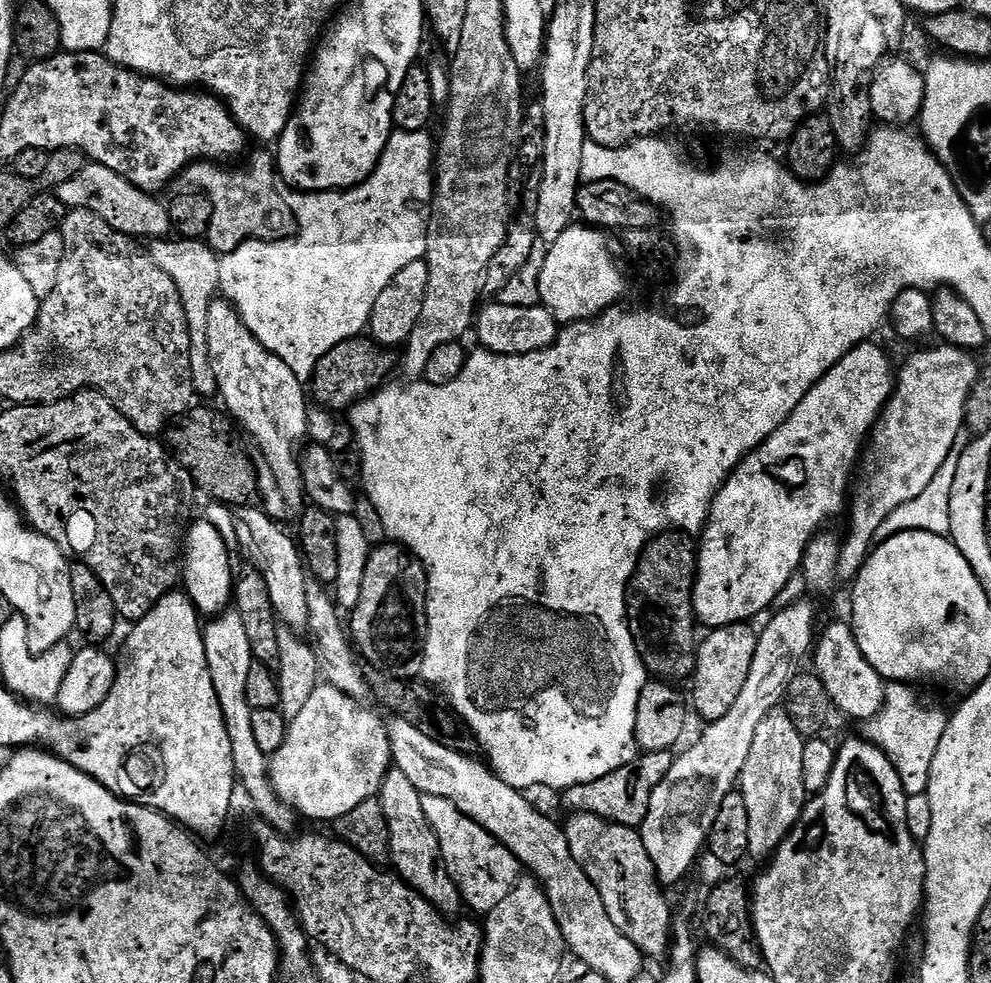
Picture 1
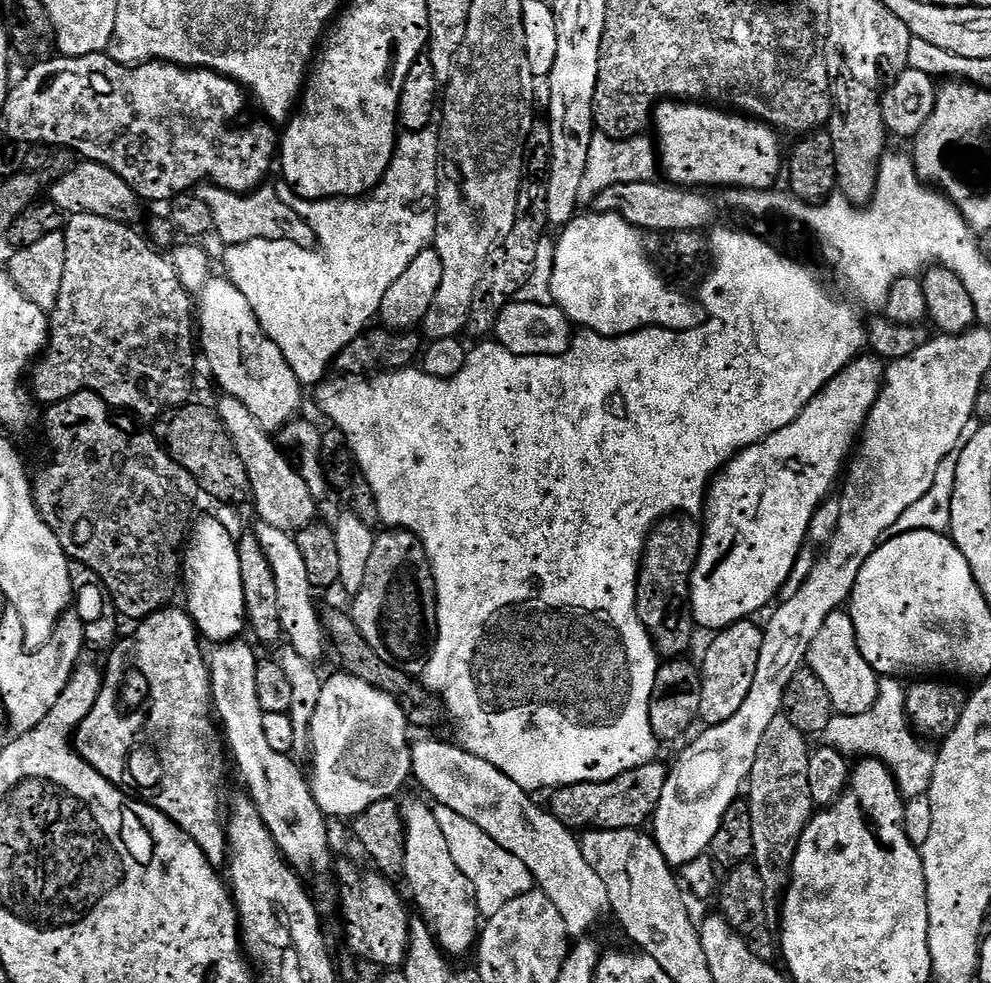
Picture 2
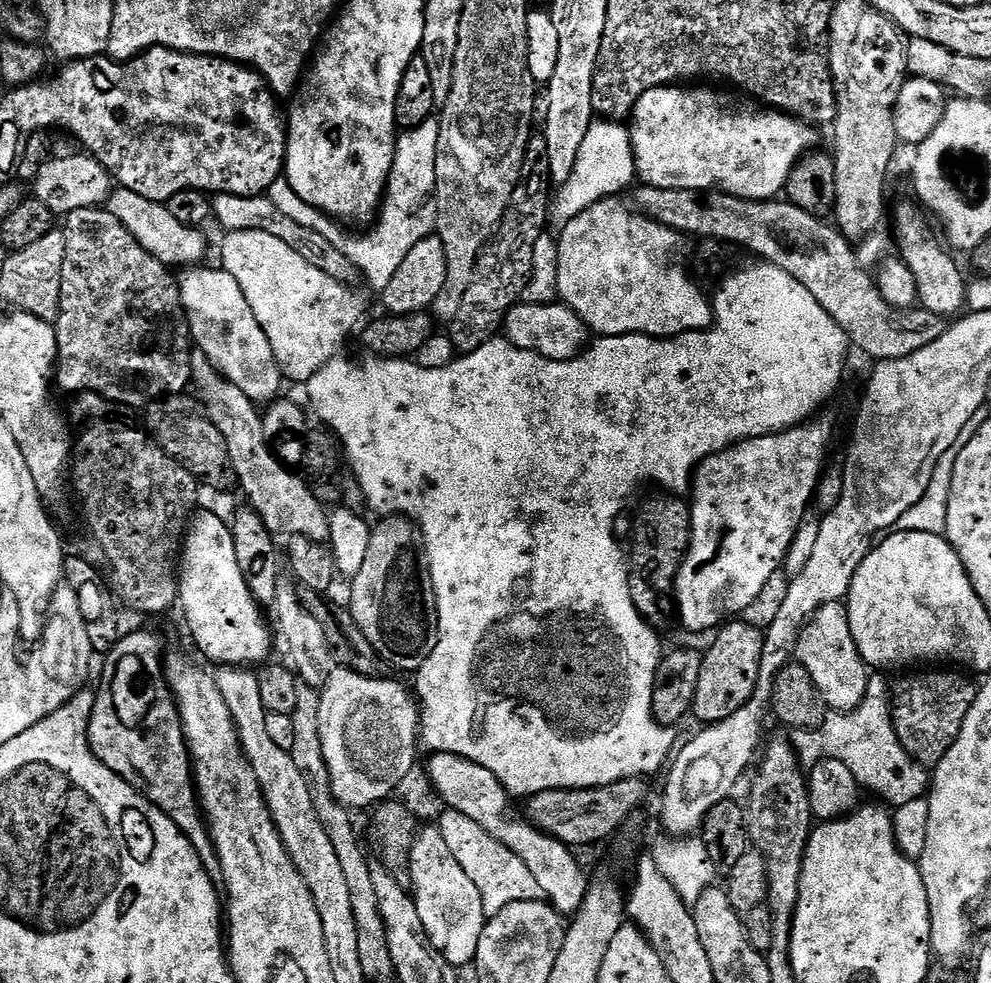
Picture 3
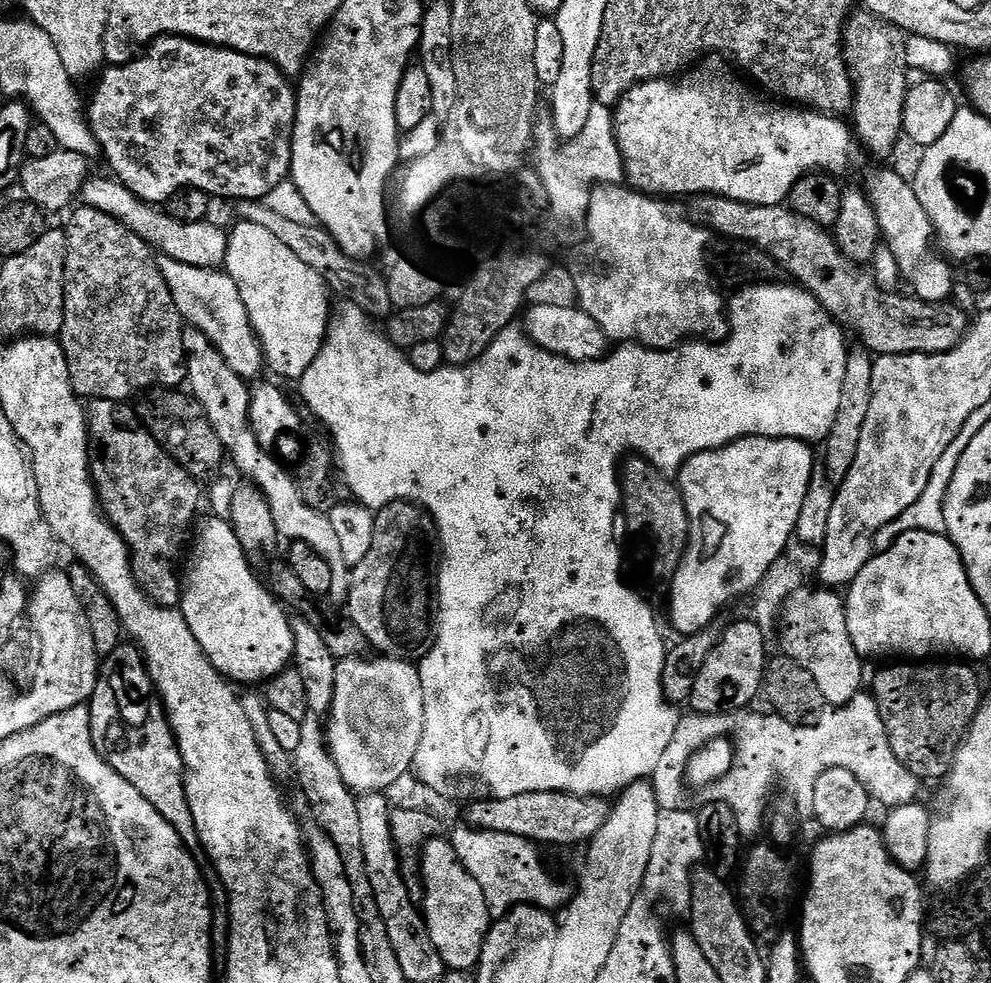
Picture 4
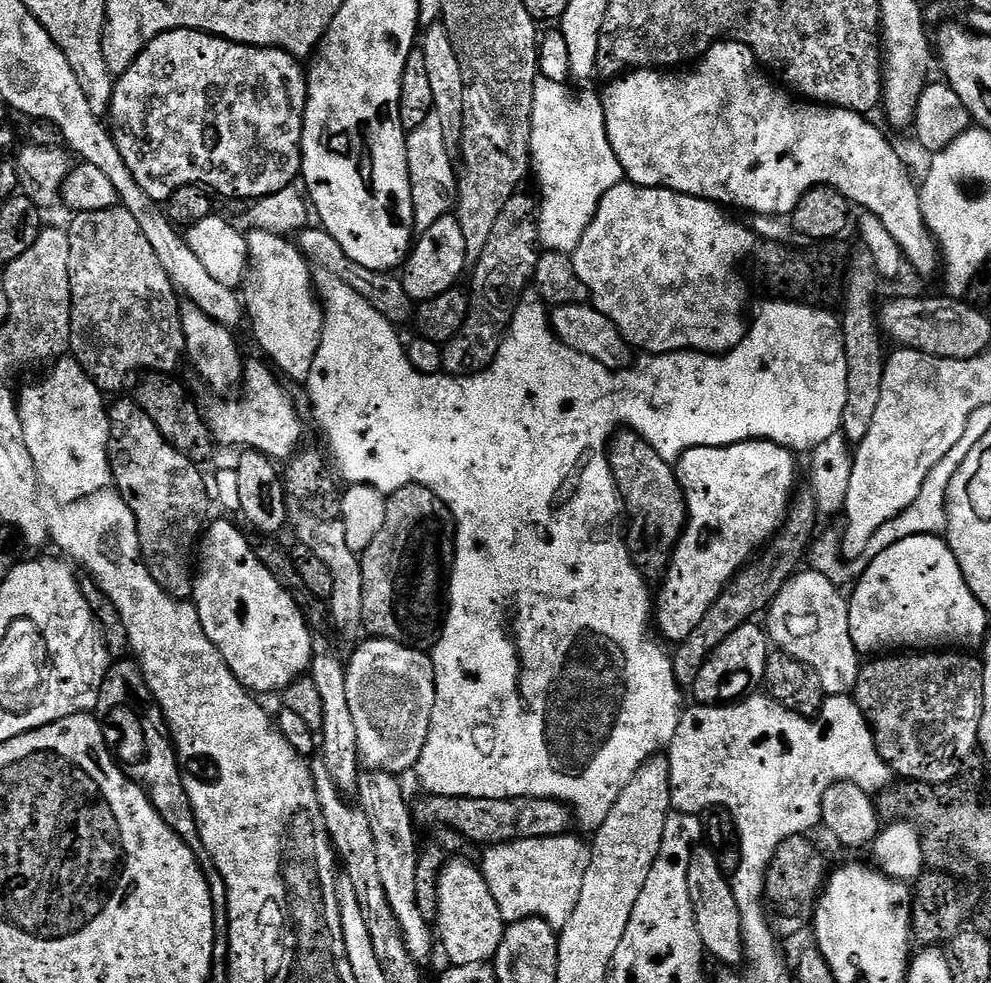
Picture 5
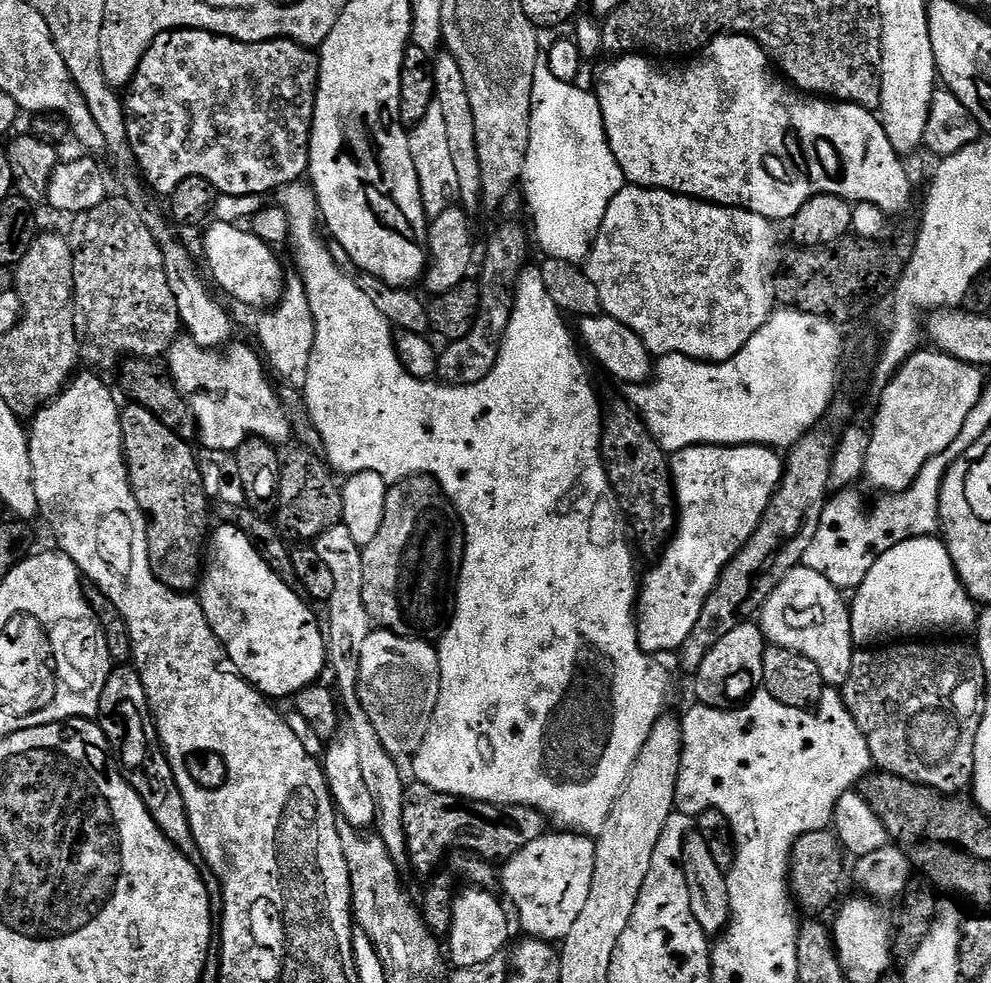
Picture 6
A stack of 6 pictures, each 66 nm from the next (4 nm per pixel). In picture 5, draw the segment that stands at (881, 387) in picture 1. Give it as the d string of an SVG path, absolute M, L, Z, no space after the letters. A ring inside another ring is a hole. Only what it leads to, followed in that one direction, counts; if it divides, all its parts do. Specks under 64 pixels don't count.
M744 440L740 444L727 444L721 448L690 448L680 455L675 469L676 477L680 480L684 497L688 503L688 525L684 527L682 538L678 542L676 551L672 554L672 564L668 568L668 573L664 575L664 579L659 585L659 588L661 587L660 597L657 595L654 600L654 624L655 627L656 624L660 627L660 632L666 639L672 640L671 642L686 639L694 630L694 626L698 626L698 622L702 622L702 618L706 618L706 610L710 610L712 603L724 593L728 582L736 577L737 572L745 567L771 541L773 536L779 533L784 523L784 517L788 515L789 503L794 496L792 487L796 484L796 460L792 456L795 456L793 449L784 448L769 440Z

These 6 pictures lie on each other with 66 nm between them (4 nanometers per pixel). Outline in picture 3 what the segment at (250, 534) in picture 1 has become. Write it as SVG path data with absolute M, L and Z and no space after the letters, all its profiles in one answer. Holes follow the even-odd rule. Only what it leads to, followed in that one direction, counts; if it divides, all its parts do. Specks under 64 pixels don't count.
M281 582L278 586L278 594L274 598L274 602L270 605L270 612L276 615L276 624L274 620L274 630L278 639L278 648L284 651L283 659L289 668L296 673L297 677L305 685L317 690L323 689L326 682L330 682L330 674L338 667L336 660L330 654L330 646L326 642L326 633L322 631L322 625L314 619L314 614L310 614L310 610L306 610L306 606L302 606L300 601L300 593L297 585L292 582Z

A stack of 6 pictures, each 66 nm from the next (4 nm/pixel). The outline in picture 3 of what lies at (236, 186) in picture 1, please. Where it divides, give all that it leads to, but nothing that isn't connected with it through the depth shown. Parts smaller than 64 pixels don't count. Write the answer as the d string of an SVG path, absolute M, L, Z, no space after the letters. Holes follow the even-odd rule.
M221 192L213 195L211 201L215 223L220 223L224 227L225 233L262 230L262 234L270 234L278 242L290 246L290 250L294 250L294 254L306 258L306 262L310 262L310 266L318 266L318 270L330 274L330 278L334 278L339 284L352 286L355 285L356 276L358 280L358 270L352 265L350 258L346 258L339 252L329 240L322 238L322 234L318 234L318 230L310 230L306 226L302 226L302 222L294 222L294 218L282 214L282 210L278 210L278 206L274 206L274 202L267 195L231 196Z

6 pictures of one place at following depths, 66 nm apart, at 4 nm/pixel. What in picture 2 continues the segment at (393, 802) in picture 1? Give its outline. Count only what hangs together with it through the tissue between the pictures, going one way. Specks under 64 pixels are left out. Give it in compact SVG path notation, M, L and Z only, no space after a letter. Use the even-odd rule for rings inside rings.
M408 800L403 801L400 814L405 844L403 879L408 880L408 888L420 907L419 915L449 957L455 958L468 951L471 953L478 940L476 893L466 874L462 874L454 858L450 858L450 846L446 846L435 811L431 807L428 809L420 800Z

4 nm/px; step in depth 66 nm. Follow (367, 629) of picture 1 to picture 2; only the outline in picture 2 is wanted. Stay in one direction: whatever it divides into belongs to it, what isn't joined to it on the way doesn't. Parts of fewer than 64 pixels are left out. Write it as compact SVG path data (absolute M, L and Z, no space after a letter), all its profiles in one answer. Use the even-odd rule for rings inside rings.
M384 530L374 542L370 553L370 562L366 566L366 578L362 581L362 590L355 593L356 600L350 607L352 621L362 630L362 638L370 642L370 650L390 662L398 670L419 677L428 664L428 654L434 643L434 625L436 623L436 580L432 576L433 561L426 549L425 541L412 532L403 530Z

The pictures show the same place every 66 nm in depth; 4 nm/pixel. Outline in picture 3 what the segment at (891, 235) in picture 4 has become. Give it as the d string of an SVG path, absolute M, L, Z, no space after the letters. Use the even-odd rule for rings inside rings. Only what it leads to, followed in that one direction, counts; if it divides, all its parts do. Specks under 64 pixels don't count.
M915 203L912 204L900 204L896 208L896 240L900 243L900 260L914 274L919 307L945 318L959 317L970 300L969 281L964 281L964 272L959 262L951 256L953 253L943 243L940 245L935 234L928 229L923 216L925 213Z

